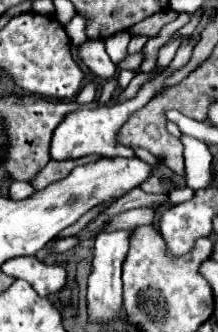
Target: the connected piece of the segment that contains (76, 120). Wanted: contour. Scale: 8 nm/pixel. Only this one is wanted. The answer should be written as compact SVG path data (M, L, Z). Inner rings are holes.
M193 38L187 44L183 44L177 50L173 62L169 64L169 72L165 72L161 78L155 78L153 82L145 84L135 98L125 100L125 102L119 102L119 104L111 104L111 106L101 106L101 108L81 108L81 110L75 110L75 112L67 114L63 118L63 122L53 132L53 138L51 138L51 158L53 160L77 160L77 158L83 158L83 156L89 156L89 154L101 154L101 156L109 156L109 158L121 156L121 148L125 148L125 146L117 144L117 132L119 132L119 128L127 122L127 118L133 112L141 110L155 96L155 92L161 88L163 80L169 74L173 74L173 70L177 70L179 66L183 66L191 58L193 48L197 46L197 42L199 40Z

